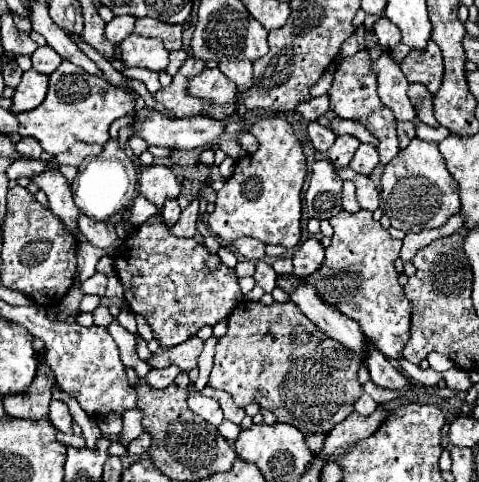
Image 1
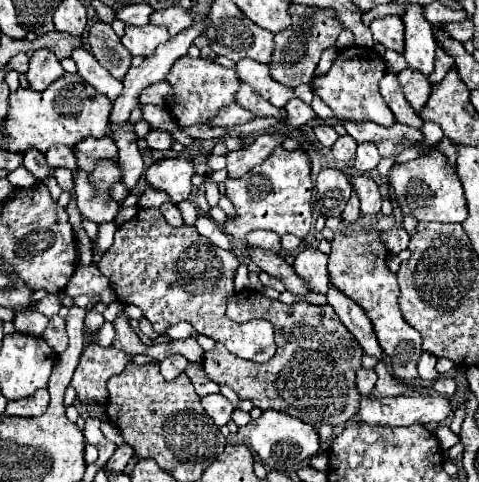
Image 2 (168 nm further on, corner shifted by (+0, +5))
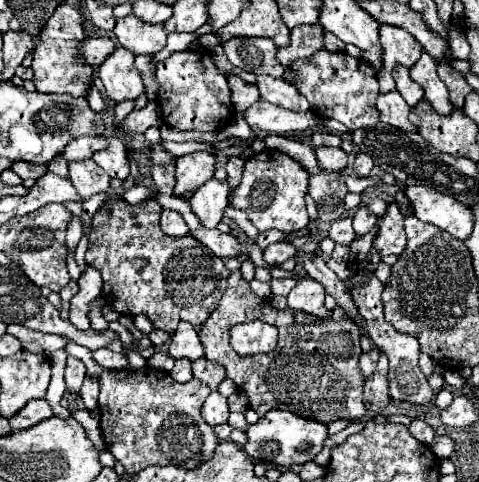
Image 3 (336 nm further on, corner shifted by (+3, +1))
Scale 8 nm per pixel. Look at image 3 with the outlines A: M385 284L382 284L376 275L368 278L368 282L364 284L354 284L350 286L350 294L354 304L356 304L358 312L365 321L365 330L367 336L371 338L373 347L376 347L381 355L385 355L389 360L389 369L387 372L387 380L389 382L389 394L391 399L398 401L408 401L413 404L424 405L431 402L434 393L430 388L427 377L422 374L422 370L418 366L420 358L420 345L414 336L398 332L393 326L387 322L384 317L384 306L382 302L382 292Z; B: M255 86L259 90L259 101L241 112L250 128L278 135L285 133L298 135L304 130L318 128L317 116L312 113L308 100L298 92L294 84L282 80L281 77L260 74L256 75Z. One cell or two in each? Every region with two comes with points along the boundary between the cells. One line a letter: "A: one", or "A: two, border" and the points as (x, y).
A: one
B: two, border (260, 99), (294, 111), (310, 111)

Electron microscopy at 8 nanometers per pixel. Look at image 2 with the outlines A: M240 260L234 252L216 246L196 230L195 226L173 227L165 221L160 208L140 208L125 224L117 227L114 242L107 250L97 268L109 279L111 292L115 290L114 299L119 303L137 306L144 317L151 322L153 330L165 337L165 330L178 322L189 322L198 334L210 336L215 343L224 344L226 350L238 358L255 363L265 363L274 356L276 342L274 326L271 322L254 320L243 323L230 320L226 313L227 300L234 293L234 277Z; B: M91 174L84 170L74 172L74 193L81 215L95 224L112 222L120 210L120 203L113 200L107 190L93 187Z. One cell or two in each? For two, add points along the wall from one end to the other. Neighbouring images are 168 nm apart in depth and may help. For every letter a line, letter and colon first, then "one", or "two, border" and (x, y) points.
A: one
B: one

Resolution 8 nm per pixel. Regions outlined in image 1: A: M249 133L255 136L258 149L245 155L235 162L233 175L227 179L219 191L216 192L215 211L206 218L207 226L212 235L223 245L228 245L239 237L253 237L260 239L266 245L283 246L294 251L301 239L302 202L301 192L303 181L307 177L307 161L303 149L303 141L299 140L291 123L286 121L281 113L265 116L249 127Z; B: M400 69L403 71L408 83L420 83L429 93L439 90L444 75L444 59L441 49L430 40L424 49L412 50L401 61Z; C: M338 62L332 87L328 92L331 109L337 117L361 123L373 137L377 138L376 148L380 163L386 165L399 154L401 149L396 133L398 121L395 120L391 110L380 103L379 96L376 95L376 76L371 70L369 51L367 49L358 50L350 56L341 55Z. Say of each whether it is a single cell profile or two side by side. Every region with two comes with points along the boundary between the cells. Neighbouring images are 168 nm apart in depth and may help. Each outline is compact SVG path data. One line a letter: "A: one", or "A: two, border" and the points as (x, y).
A: one
B: one
C: one

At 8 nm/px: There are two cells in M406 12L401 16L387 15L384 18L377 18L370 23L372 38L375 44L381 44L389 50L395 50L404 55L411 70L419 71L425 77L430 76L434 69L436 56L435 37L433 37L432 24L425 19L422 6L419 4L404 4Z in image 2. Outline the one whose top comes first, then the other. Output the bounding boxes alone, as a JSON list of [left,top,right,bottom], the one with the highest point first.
[[402,3,438,77],[370,15,405,55]]

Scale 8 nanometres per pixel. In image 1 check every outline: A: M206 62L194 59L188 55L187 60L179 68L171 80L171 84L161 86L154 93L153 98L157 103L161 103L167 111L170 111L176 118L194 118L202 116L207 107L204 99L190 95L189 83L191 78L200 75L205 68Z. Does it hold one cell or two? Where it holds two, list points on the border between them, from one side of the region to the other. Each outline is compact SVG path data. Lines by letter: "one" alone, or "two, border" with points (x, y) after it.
A: one

